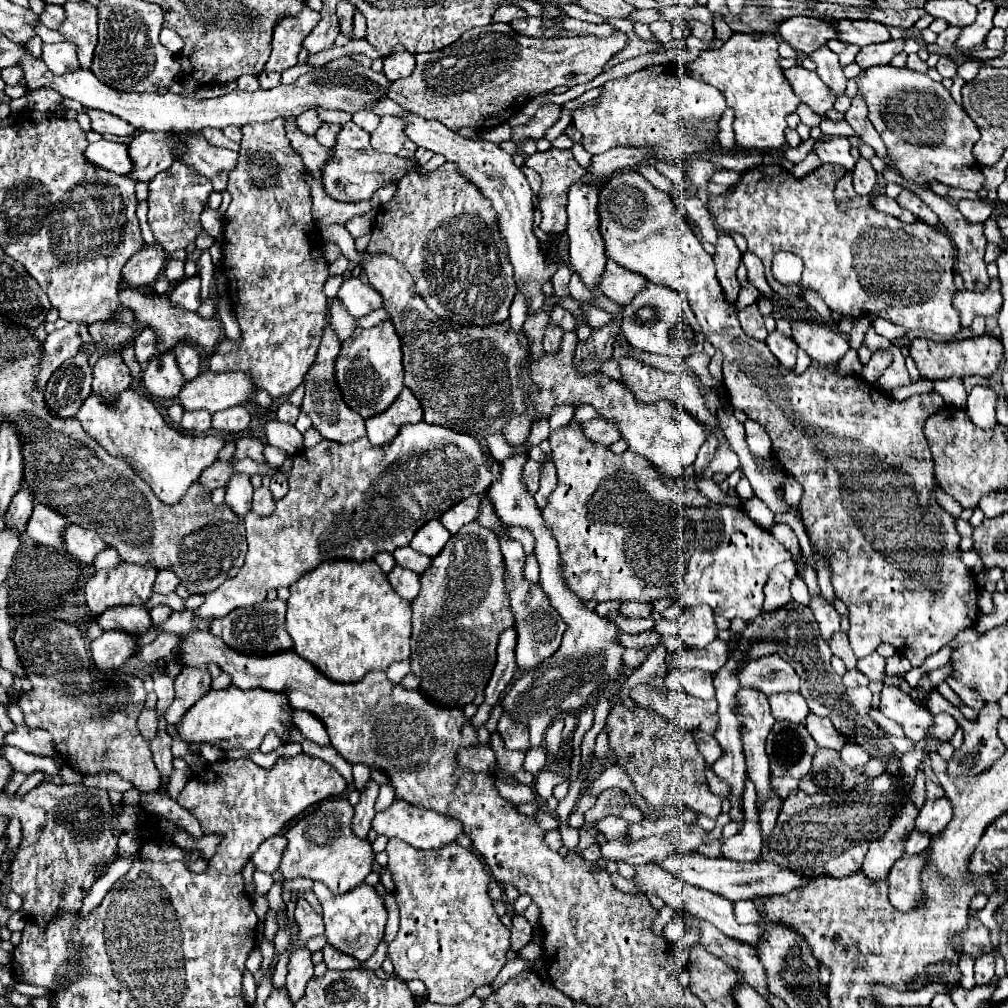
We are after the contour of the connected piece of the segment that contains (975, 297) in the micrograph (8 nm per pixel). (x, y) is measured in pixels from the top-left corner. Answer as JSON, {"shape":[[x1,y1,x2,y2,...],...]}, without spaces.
{"shape":[[995,278,995,284,989,286,985,292,971,292,971,290,957,290,953,296,953,306,959,312,961,326,971,326,973,316,993,316,1001,308,1001,280]]}

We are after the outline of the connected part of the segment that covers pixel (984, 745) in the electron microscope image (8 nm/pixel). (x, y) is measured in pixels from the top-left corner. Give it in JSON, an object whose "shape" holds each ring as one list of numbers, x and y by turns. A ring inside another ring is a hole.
{"shape":[[937,690,930,692,928,696,928,708,933,714,939,712,947,712,951,714,964,730,964,742,963,746,955,752,955,756,947,762,947,770,949,774,953,776,975,776,983,770,987,770,997,758,1003,756,1003,752,1007,750,1007,746,999,740,997,736,997,724,1001,720,1001,708,993,702,987,702,983,708,981,708,981,714,979,714,979,720,973,724,964,718,960,710,948,702]]}

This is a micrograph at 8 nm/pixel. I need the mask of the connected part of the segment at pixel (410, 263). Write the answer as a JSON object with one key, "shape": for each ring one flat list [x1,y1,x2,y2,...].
{"shape":[[445,162,429,176,407,174,399,180,395,196,383,204,375,216,369,246,371,250,381,250,403,264,415,282,415,292,437,316,461,326,491,326,509,318,509,306,517,288,511,280,513,266,509,262,505,240,497,230,497,216,489,202,481,198,481,192,475,186,469,186,451,162]]}

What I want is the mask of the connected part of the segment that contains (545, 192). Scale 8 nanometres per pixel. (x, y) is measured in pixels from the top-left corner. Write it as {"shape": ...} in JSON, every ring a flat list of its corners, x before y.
{"shape":[[549,148,545,152,535,152,533,156,529,156,525,160,525,164,529,168,533,168,539,176,541,176,541,192,539,192,539,210,542,214,541,224,539,228,543,232,549,234,561,234,567,228,567,214,565,214,565,206,567,206,567,188,577,182,579,178,583,178,587,172,575,162,571,150,559,150,559,148]]}

